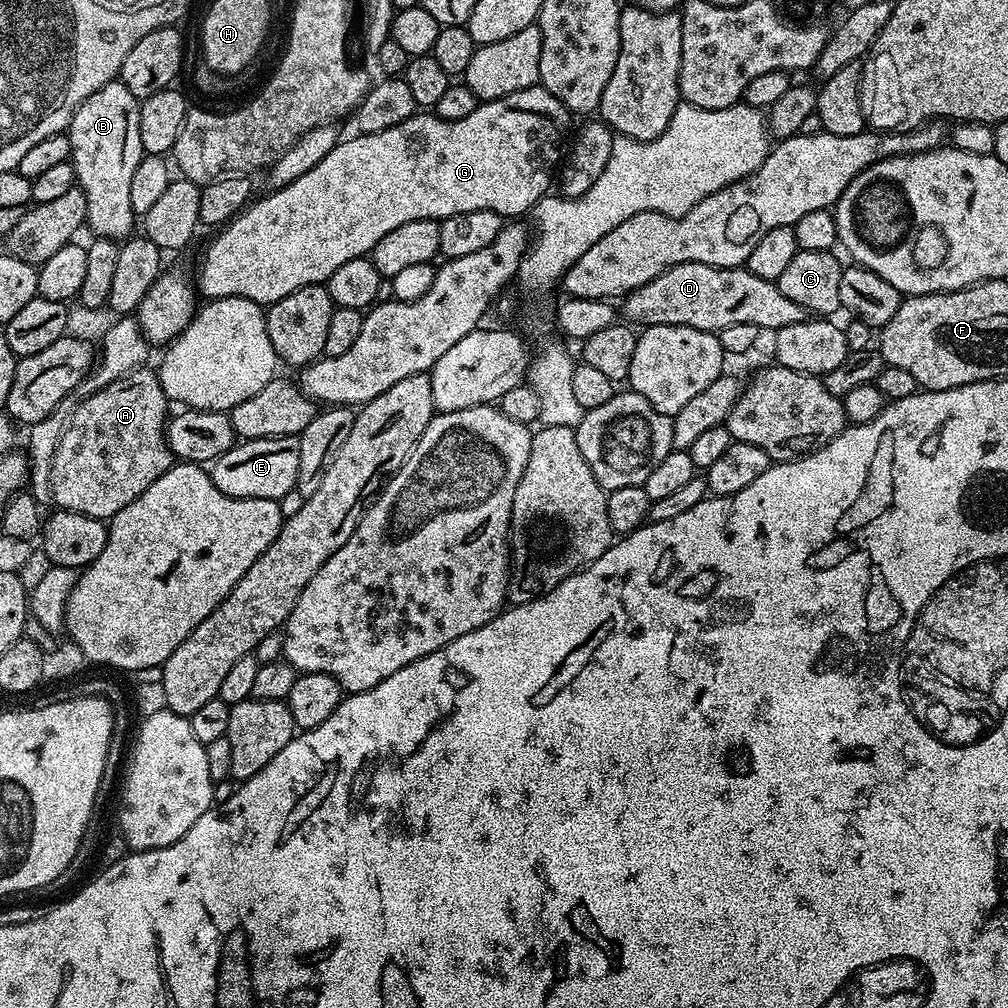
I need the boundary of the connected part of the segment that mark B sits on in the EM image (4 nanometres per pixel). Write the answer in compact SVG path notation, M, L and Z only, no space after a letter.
M114 79L106 86L94 90L90 98L78 105L66 129L66 135L70 138L70 163L76 171L76 183L86 194L87 227L92 227L96 231L95 235L105 240L120 242L133 231L131 228L134 213L130 206L130 182L134 179L134 169L138 167L138 162L146 155L142 146L142 134L138 134L139 113L140 101L134 94L130 94L130 90L126 90L126 86L120 83L119 79Z

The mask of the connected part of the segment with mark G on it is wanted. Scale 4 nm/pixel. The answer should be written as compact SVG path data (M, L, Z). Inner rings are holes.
M537 86L518 90L514 94L503 96L497 100L485 100L477 103L474 114L470 114L467 118L458 118L458 122L446 122L431 111L420 110L415 116L406 118L406 122L398 122L398 126L390 126L390 130L352 134L349 140L341 139L334 146L334 150L330 150L330 154L326 154L326 158L322 158L322 162L318 162L318 166L314 166L314 170L306 170L306 174L294 178L294 182L290 182L286 187L269 191L269 196L249 203L239 216L229 220L217 231L220 233L209 242L208 249L204 252L204 261L200 264L199 295L213 300L221 300L227 296L244 296L255 304L270 306L274 302L286 298L286 294L294 294L294 290L298 290L302 286L324 284L332 277L334 270L338 270L338 266L359 256L367 257L378 242L378 238L390 234L390 230L396 229L397 226L406 226L406 222L418 222L419 220L439 222L450 214L462 214L470 210L494 210L505 218L520 218L523 212L524 215L531 213L532 207L544 196L549 195L551 188L548 187L551 184L553 187L554 173L561 163L562 149L565 147L566 137L569 135L568 119L570 119L568 107L562 102L558 102L558 98L554 98L554 94L550 94L542 86Z

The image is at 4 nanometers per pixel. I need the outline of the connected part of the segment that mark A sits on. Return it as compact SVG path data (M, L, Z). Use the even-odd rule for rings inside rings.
M138 367L126 373L104 389L83 397L79 401L80 405L71 409L50 466L49 488L57 509L111 521L112 516L122 510L122 506L130 506L130 502L134 502L142 490L154 486L154 482L158 482L158 478L162 478L162 474L172 467L174 457L166 431L170 419L170 401L162 390L159 375L149 368Z

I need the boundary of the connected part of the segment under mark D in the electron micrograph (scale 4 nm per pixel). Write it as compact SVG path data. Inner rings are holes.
M693 260L658 274L658 278L646 282L646 286L638 286L638 290L623 297L622 304L623 319L632 326L690 326L715 333L739 324L775 330L806 319L805 310L798 302L790 302L776 283L750 274L747 267L715 268Z

